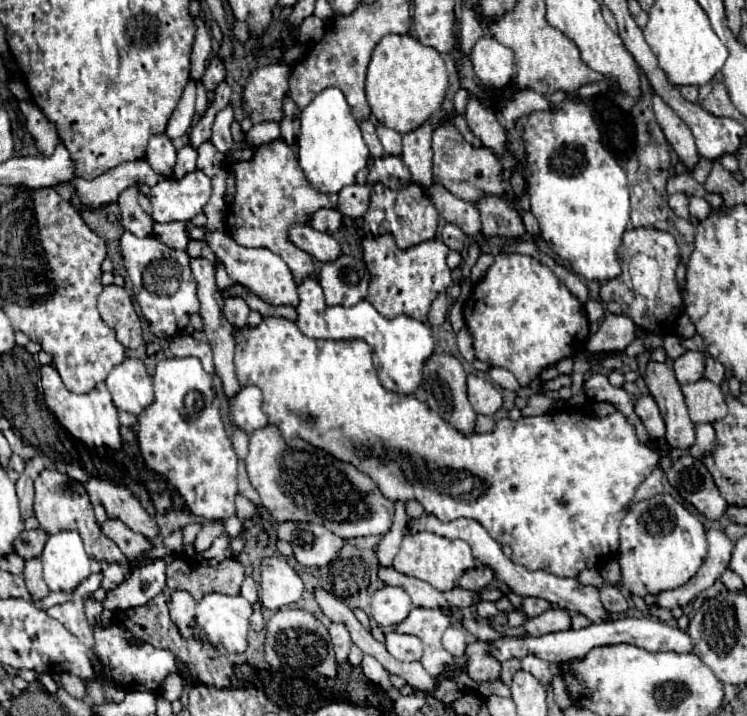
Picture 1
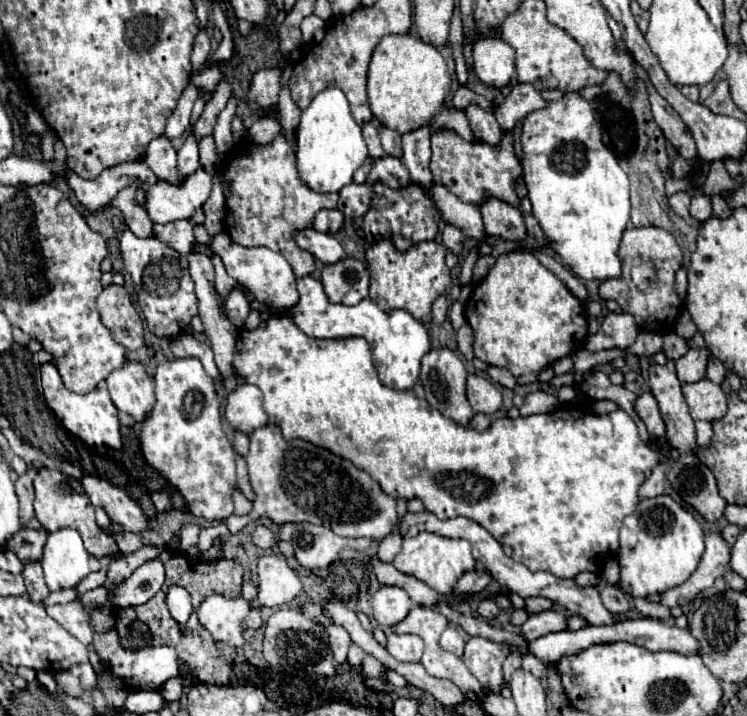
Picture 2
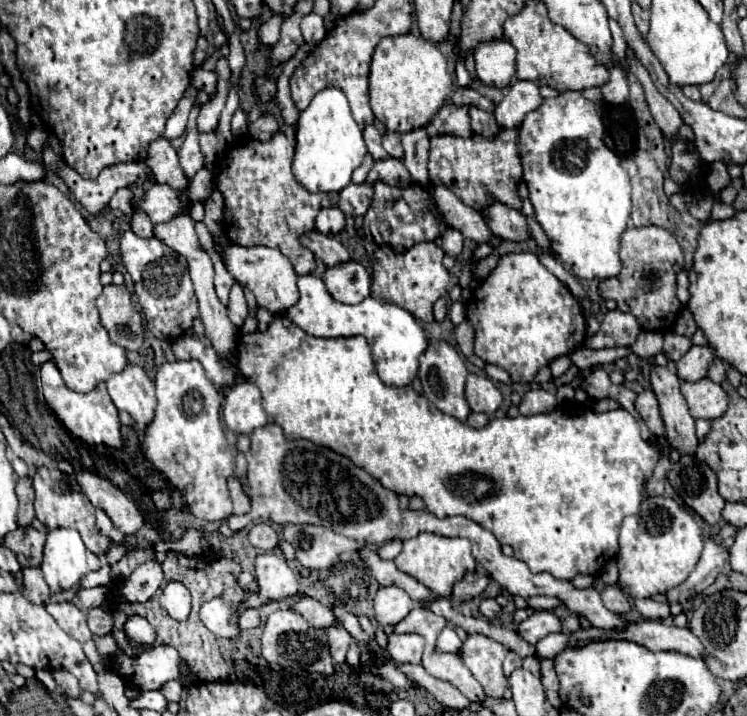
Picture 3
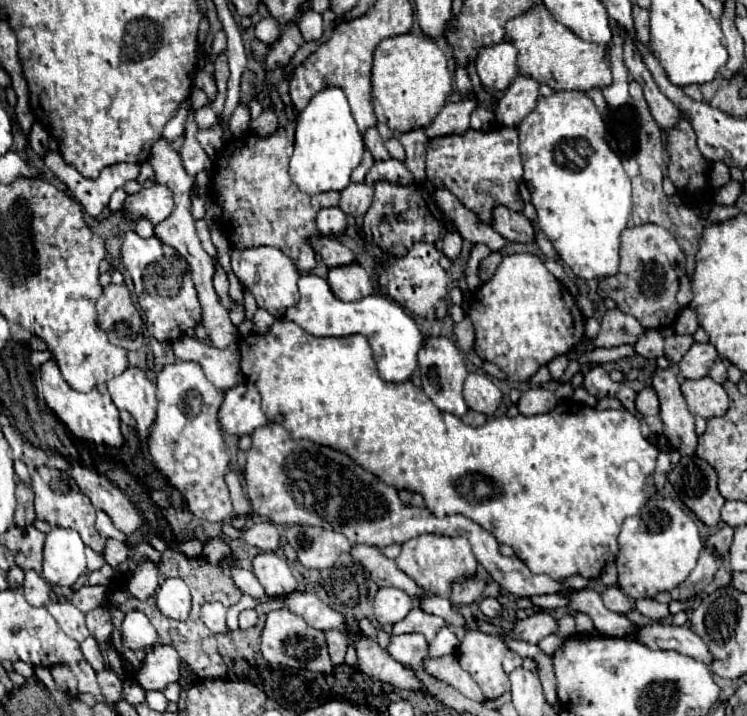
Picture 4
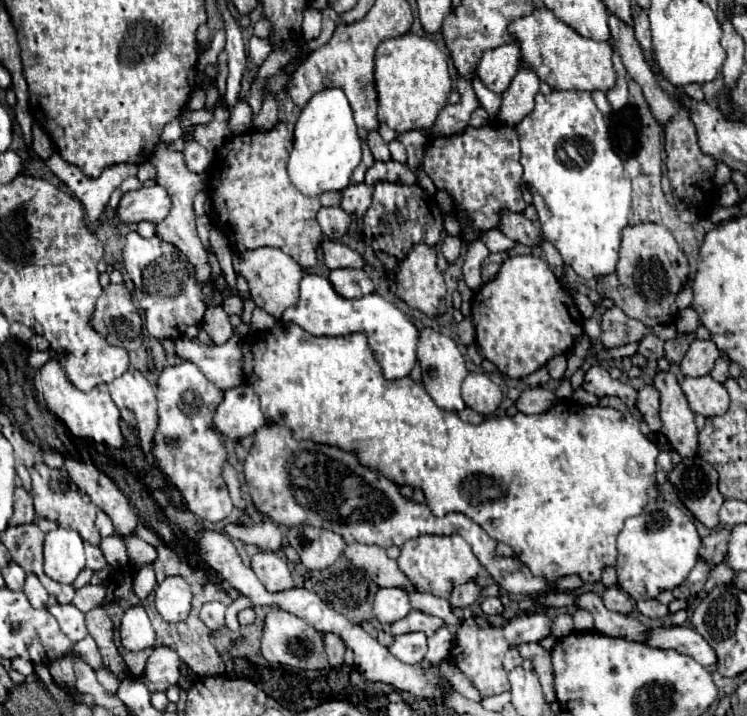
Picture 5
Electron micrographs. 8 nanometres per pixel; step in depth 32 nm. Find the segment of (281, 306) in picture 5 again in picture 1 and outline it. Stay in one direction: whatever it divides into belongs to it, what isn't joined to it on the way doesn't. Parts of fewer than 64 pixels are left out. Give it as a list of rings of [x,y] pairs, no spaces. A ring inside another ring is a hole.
[[[206,232],[206,244],[212,248],[212,252],[218,256],[218,260],[222,262],[222,266],[226,268],[228,276],[238,282],[244,284],[246,288],[250,288],[256,296],[260,296],[264,302],[280,306],[280,304],[288,304],[288,306],[298,306],[298,290],[296,290],[296,282],[292,278],[290,268],[286,266],[286,262],[272,254],[266,248],[244,248],[238,246],[228,232]]]

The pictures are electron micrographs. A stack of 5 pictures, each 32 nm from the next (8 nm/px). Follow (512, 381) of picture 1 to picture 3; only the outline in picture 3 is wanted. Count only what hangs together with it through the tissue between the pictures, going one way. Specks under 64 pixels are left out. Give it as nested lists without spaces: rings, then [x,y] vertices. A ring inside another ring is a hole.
[[[488,364],[486,368],[486,374],[492,378],[492,380],[496,380],[496,382],[502,382],[502,384],[512,384],[512,378],[510,378],[510,374],[504,370],[504,368],[500,368],[500,366],[494,366],[494,364]]]

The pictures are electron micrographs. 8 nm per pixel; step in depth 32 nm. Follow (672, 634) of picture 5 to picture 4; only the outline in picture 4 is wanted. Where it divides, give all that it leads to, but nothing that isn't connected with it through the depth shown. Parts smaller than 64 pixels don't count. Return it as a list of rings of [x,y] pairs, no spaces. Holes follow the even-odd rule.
[[[644,624],[638,626],[632,638],[650,650],[674,650],[692,656],[704,664],[712,662],[706,644],[696,636],[690,626],[666,626],[666,624]]]

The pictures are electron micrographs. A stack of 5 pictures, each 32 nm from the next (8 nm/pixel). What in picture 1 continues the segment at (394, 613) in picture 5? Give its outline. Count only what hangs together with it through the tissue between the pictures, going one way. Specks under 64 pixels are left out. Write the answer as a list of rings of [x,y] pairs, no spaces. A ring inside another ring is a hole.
[[[382,586],[372,596],[372,618],[378,622],[378,626],[398,626],[408,612],[412,610],[410,596],[404,592],[404,588],[394,586]]]

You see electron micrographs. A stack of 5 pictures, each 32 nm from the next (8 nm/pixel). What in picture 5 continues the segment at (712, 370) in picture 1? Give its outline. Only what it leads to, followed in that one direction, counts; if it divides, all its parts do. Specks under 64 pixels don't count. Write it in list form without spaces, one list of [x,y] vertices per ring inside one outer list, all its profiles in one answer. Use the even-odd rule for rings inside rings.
[[[718,358],[718,360],[716,360],[710,376],[712,376],[714,380],[720,380],[720,382],[726,382],[726,380],[728,380],[728,362],[726,362],[726,358]]]

